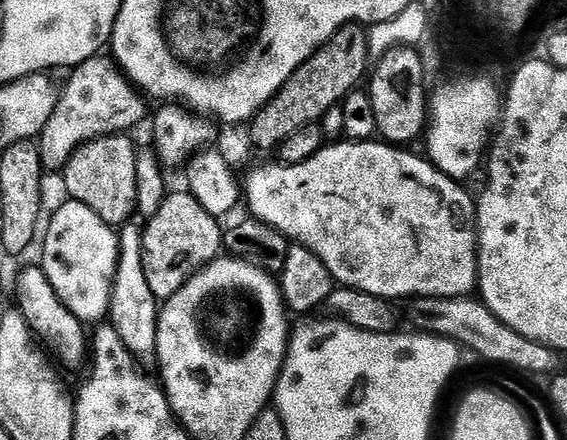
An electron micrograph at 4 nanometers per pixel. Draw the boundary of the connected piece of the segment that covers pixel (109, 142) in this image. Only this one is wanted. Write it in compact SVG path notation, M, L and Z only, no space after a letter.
M123 133L102 135L82 143L61 172L63 183L74 202L89 205L101 221L112 225L122 225L136 214L137 165L135 147Z

